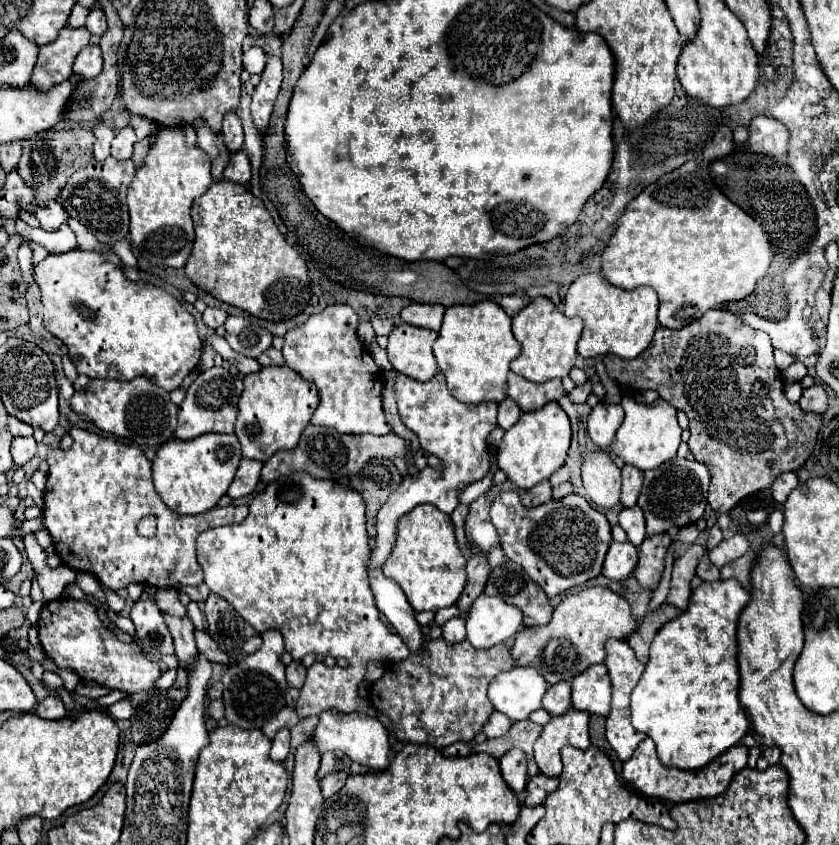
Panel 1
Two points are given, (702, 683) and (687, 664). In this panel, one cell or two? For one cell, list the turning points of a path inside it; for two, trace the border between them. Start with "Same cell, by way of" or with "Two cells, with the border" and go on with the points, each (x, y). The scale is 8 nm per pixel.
Same cell, by way of (701, 677), (695, 672)

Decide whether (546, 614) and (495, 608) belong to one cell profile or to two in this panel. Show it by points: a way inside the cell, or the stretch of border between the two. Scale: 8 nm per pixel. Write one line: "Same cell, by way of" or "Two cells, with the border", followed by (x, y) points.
Two cells, with the border (484, 593), (488, 596), (500, 597), (504, 602), (507, 602), (509, 605), (518, 607), (520, 610), (522, 610), (523, 627)

